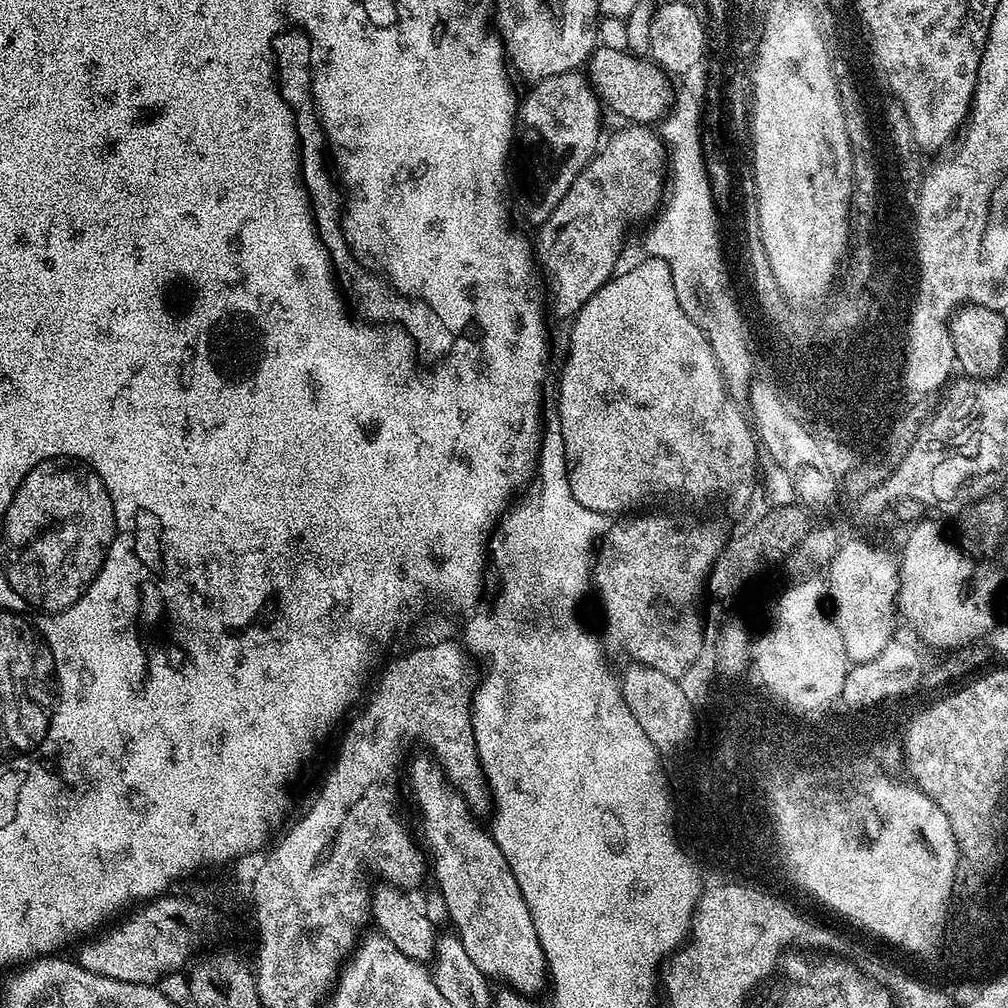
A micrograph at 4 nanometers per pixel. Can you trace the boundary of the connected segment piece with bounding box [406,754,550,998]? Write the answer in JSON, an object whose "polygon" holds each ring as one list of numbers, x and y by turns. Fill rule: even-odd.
{"polygon":[[423,755,407,765,406,780,407,783,408,780,412,783,412,796,416,799,417,810,420,811,419,835,430,857,430,872,433,877,436,875,440,896,448,907,448,916,452,919,453,926,456,927,455,935,460,938,466,953,470,954,471,961,489,981,496,982,496,979,500,979,504,983,501,985,520,993,521,996,539,997,544,984,546,988,550,980,548,959,538,938,538,930,534,930,530,906,526,906,526,898,522,898,518,878,514,878,510,862,506,862,502,850,498,850,491,831,487,827,480,828,479,822,476,821,479,819,464,801,464,795,450,783,448,775,431,755]]}

